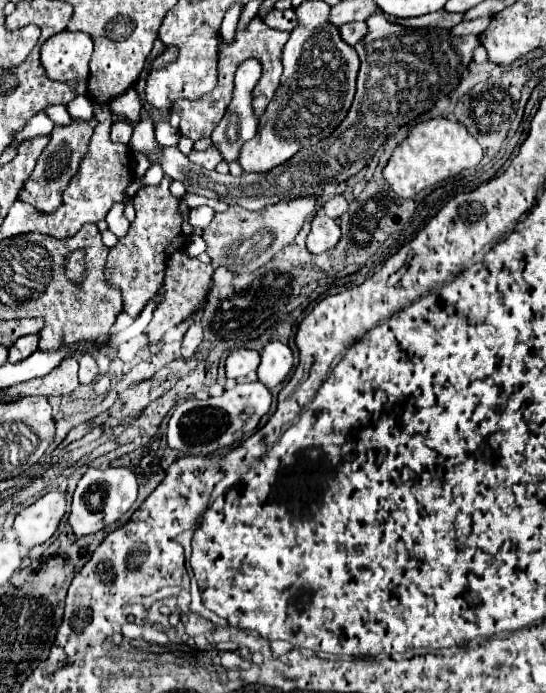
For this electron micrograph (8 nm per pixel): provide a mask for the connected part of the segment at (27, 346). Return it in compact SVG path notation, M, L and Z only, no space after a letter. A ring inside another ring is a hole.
M29 334L19 338L11 348L9 348L9 362L21 362L25 358L29 358L35 350L37 350L37 334Z

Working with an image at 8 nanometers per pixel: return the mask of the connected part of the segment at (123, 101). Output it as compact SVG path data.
M129 88L123 96L119 96L117 100L113 100L109 104L111 112L113 114L121 114L125 118L129 118L131 122L137 122L139 120L139 110L141 110L141 102L139 102L139 96L133 88Z

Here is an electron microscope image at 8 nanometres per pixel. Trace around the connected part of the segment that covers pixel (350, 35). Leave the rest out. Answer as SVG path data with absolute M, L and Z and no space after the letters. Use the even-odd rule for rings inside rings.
M349 22L345 26L339 28L341 30L341 38L349 44L349 46L355 46L367 32L367 24L365 22Z

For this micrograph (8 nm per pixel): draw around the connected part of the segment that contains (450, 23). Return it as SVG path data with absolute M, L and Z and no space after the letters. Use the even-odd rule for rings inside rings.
M439 10L435 14L425 14L421 18L409 18L409 20L395 20L401 26L407 28L453 28L463 20L463 14L451 14L447 10Z

